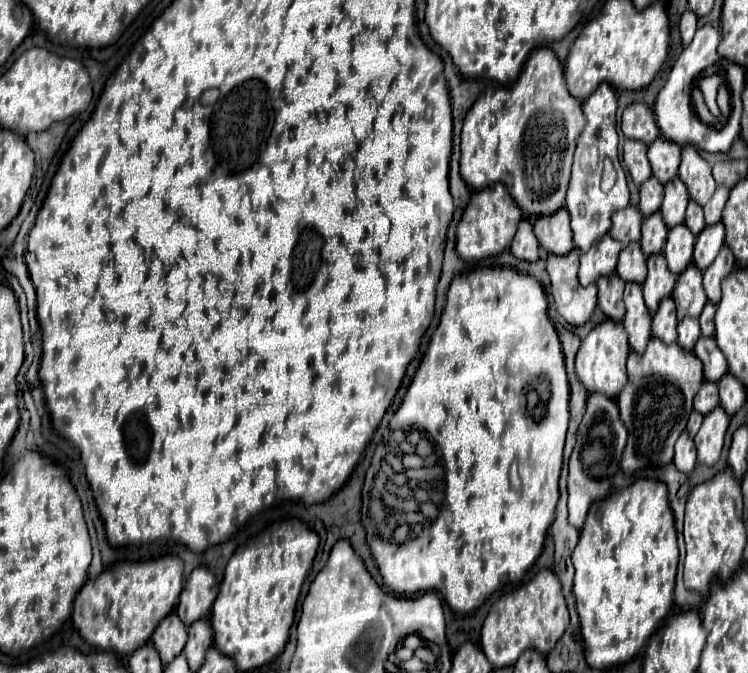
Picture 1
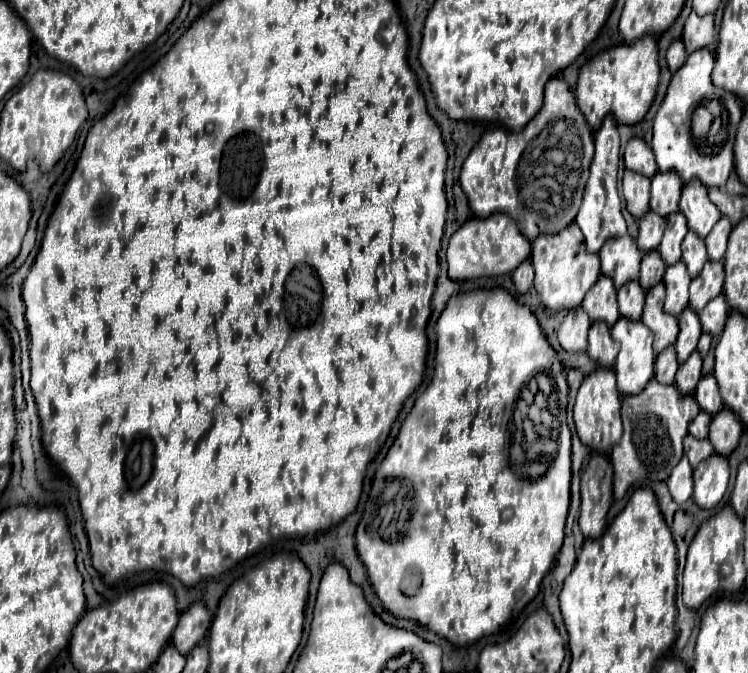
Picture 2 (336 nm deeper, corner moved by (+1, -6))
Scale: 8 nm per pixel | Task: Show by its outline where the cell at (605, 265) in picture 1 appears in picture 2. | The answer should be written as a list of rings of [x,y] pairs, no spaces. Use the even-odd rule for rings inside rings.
[[[600,276],[598,282],[586,292],[582,300],[582,308],[592,322],[602,320],[608,326],[616,324],[616,320],[620,318],[616,304],[616,288],[612,280],[608,280],[608,276]]]

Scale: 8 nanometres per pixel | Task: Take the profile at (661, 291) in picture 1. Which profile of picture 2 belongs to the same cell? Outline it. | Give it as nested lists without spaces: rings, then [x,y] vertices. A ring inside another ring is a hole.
[[[656,284],[646,292],[646,306],[642,312],[644,324],[652,328],[656,340],[654,340],[654,352],[660,354],[664,348],[672,346],[678,336],[678,318],[664,312],[664,284]]]

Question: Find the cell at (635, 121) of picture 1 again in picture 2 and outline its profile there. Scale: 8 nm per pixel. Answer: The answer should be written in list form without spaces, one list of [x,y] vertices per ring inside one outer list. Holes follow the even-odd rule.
[[[634,138],[628,142],[626,152],[624,152],[624,164],[626,164],[626,170],[638,172],[638,174],[648,176],[648,178],[652,178],[658,172],[652,150],[640,138]]]

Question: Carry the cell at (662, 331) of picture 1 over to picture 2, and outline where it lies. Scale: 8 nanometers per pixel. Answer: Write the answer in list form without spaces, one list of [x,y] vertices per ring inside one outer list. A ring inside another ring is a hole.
[[[674,346],[666,348],[662,354],[658,354],[656,364],[654,364],[654,378],[662,384],[674,384],[674,376],[678,370],[678,360],[676,360],[676,350]]]

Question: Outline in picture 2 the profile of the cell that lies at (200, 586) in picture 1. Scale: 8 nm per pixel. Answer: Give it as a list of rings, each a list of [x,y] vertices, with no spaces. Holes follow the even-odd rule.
[[[202,602],[192,604],[184,614],[180,614],[180,622],[172,634],[172,644],[186,656],[196,644],[206,638],[212,616]]]

